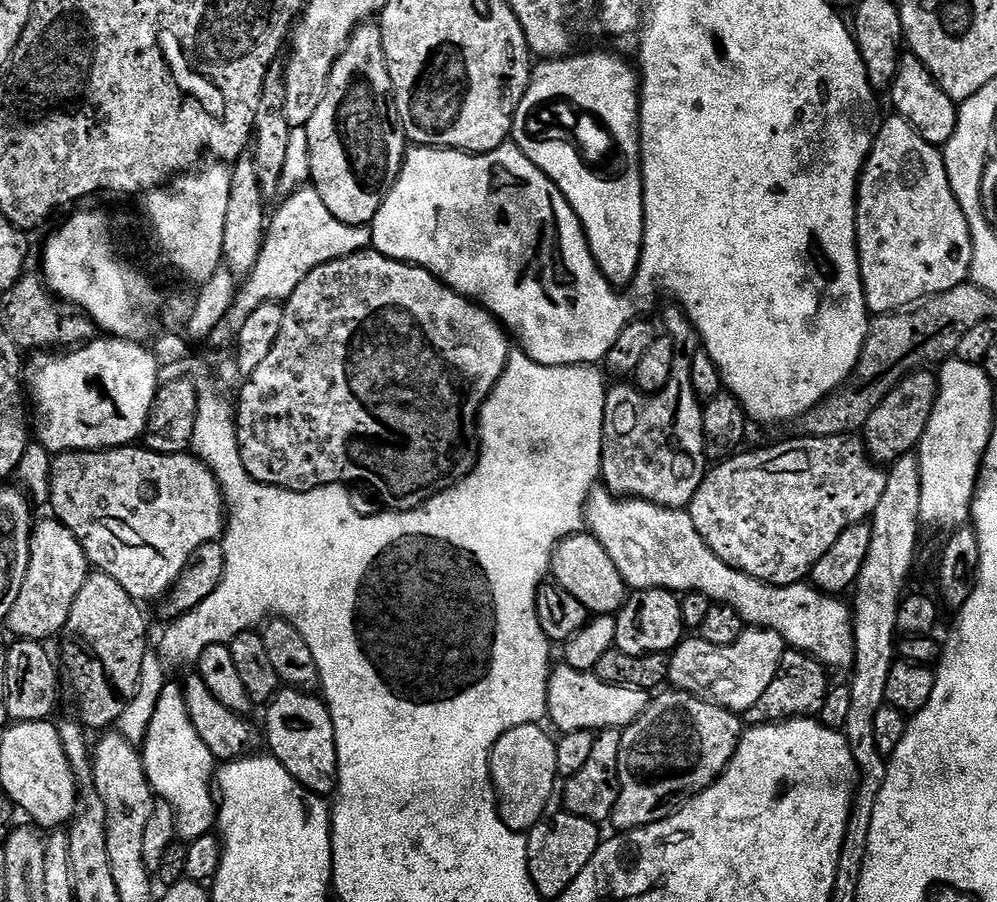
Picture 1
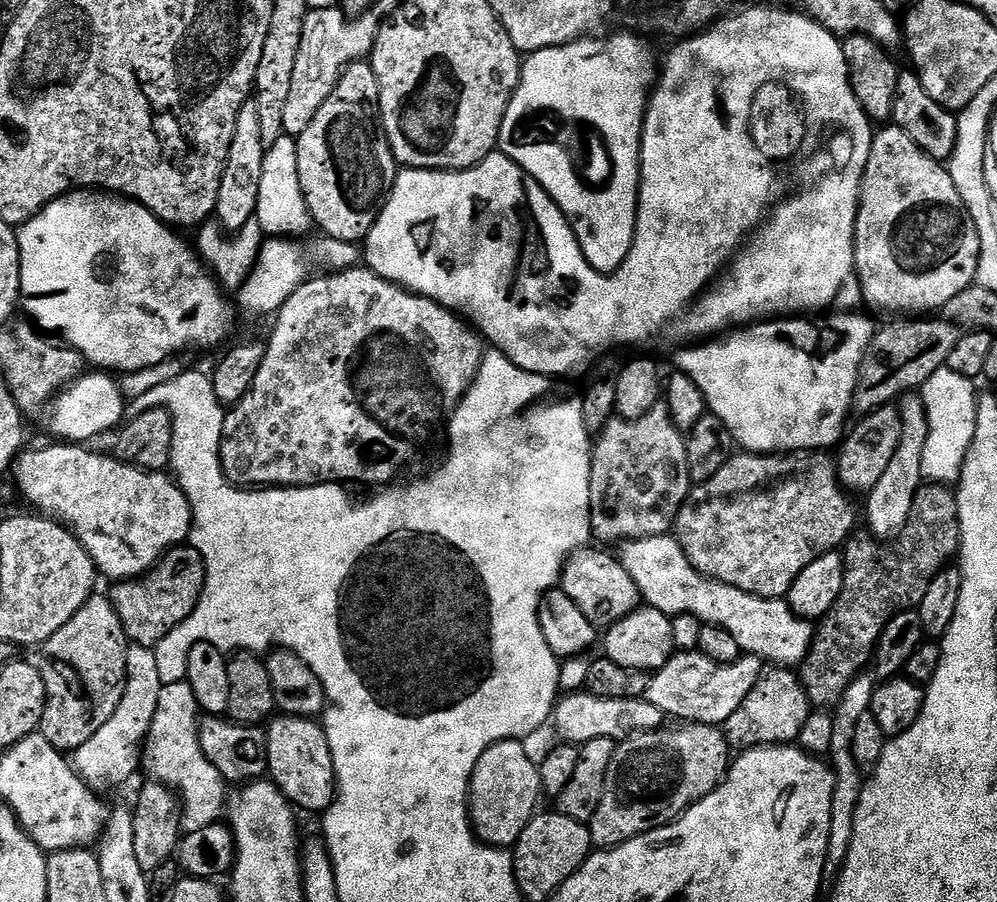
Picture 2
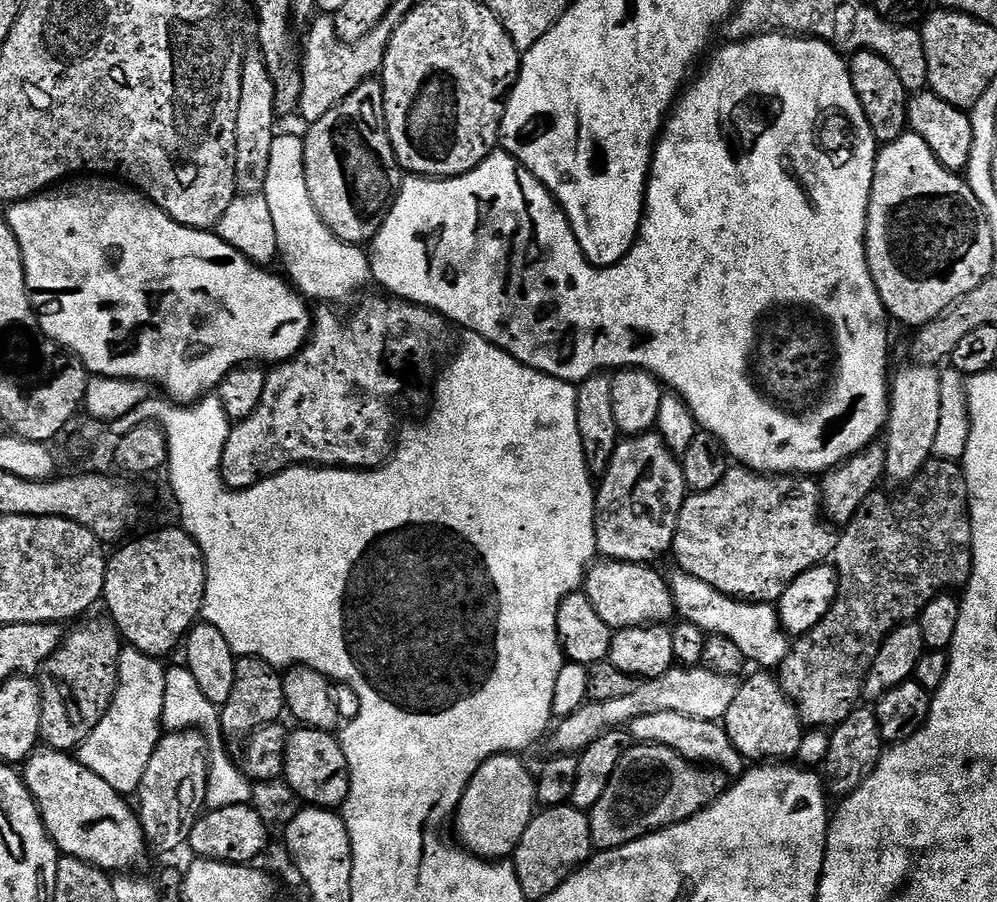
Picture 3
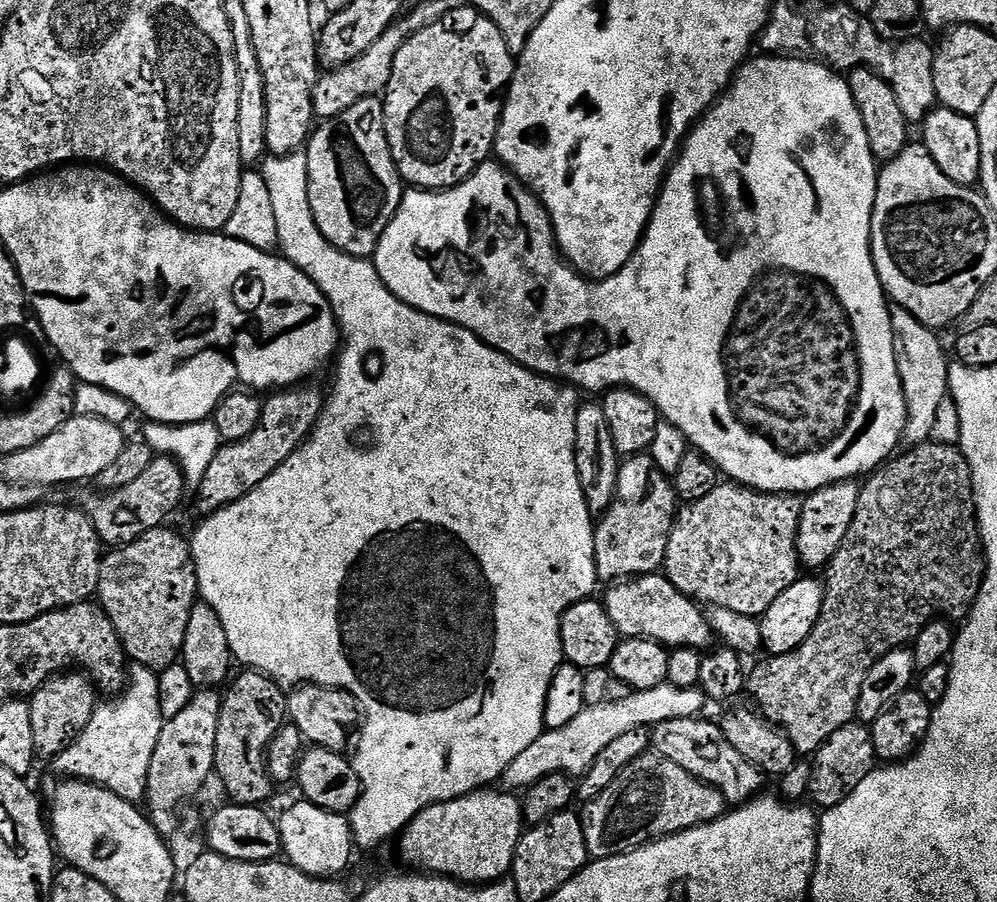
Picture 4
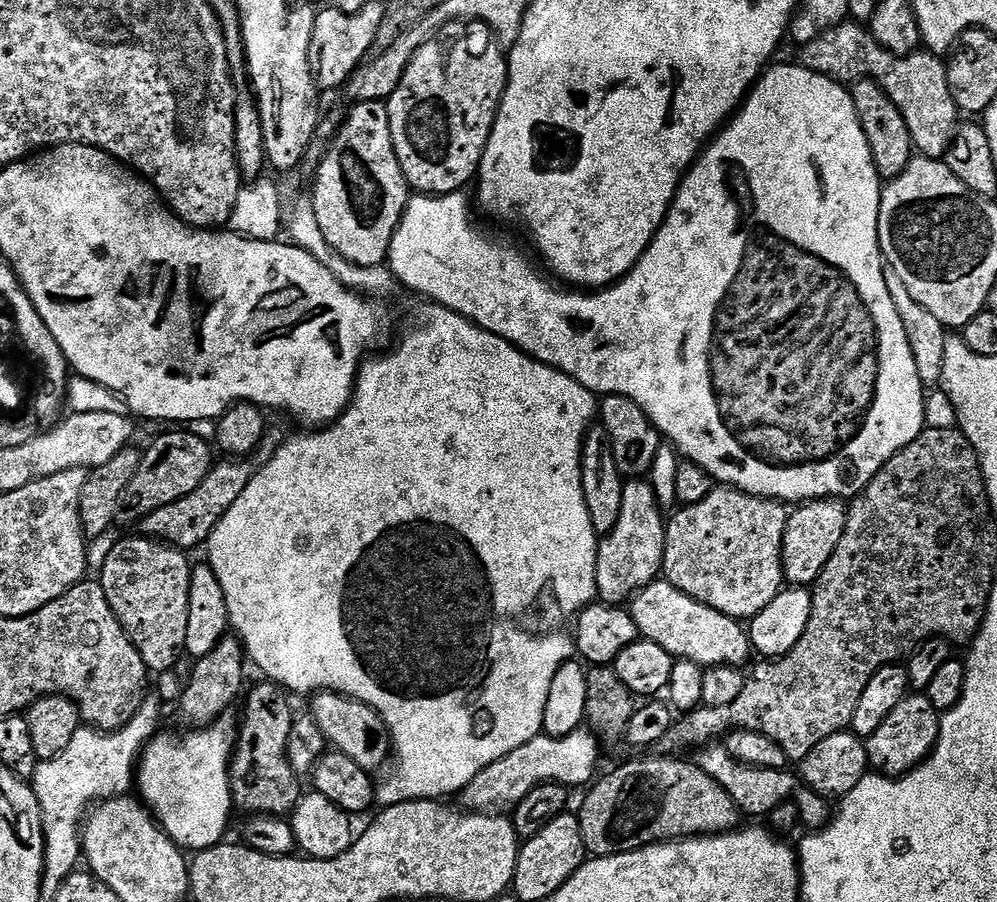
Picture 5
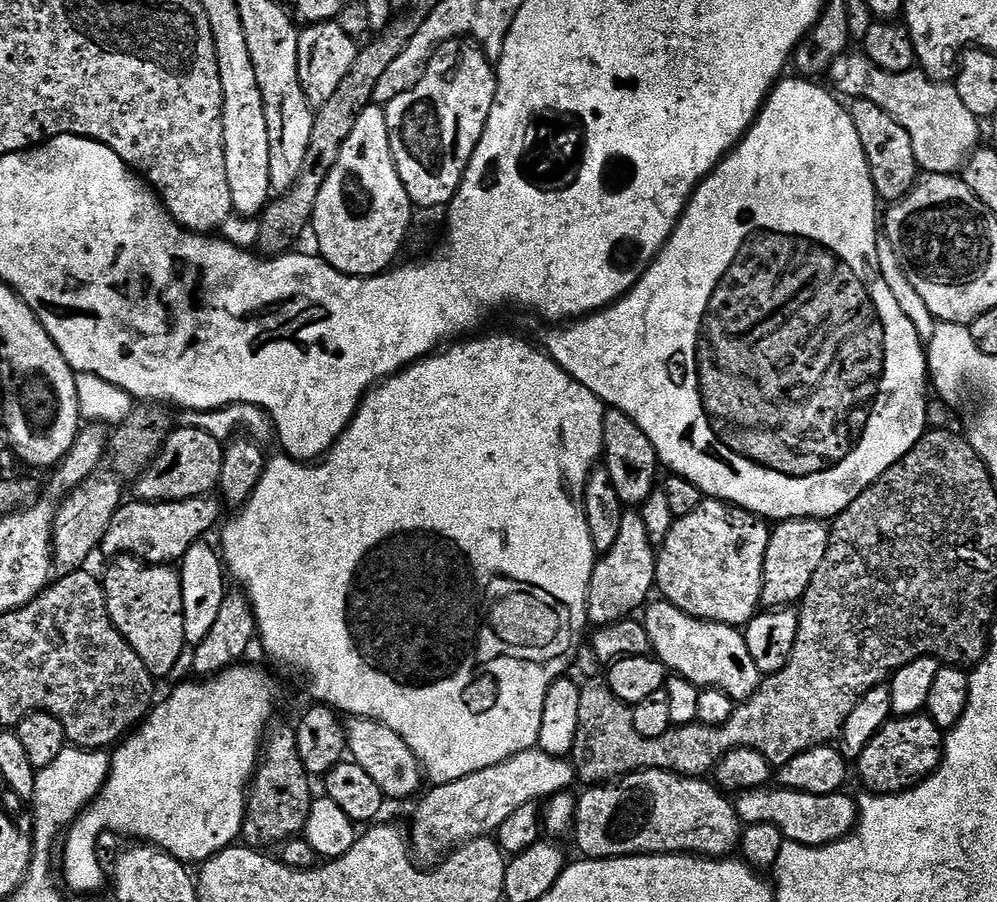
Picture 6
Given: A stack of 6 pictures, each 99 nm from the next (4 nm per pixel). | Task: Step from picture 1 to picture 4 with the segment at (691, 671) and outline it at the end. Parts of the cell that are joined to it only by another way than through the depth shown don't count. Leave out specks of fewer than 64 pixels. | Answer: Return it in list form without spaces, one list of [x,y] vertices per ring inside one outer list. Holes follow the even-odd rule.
[[[665,682],[650,690],[641,692],[629,691],[626,698],[618,702],[590,704],[581,710],[576,718],[561,729],[547,729],[536,741],[518,754],[514,762],[505,770],[502,780],[512,790],[527,790],[538,778],[546,778],[546,774],[566,772],[573,778],[583,777],[587,768],[622,734],[635,728],[653,729],[662,722],[670,722],[674,718],[699,717],[706,705],[706,697],[699,687],[679,688],[678,685]],[[520,788],[520,789],[516,789]]]

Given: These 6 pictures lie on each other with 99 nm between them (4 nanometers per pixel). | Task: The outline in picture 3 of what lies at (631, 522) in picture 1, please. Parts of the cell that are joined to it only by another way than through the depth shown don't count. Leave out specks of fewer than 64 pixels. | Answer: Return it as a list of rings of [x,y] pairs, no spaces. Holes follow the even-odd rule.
[[[679,570],[670,576],[672,597],[676,603],[676,611],[685,621],[700,627],[705,634],[730,638],[730,642],[742,650],[745,661],[752,660],[764,670],[779,669],[780,663],[788,657],[790,636],[780,625],[780,613],[771,604],[757,604],[747,600],[735,600],[733,596],[714,590],[714,586],[706,586],[698,578]]]

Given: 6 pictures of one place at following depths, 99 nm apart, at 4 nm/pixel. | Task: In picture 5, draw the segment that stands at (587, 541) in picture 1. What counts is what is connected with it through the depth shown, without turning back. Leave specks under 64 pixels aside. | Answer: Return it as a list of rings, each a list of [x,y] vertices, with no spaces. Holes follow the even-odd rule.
[[[657,578],[636,593],[630,601],[630,611],[637,633],[652,640],[673,658],[698,664],[704,670],[740,666],[750,656],[750,641],[745,625],[739,620],[729,620],[695,600],[680,595],[667,580]]]

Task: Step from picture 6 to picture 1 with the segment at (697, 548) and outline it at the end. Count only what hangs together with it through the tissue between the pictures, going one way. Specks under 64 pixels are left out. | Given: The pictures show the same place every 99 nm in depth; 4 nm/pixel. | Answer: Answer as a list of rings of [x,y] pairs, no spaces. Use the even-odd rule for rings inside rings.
[[[851,432],[833,436],[800,434],[797,440],[784,440],[757,452],[733,454],[713,468],[686,509],[698,534],[722,562],[778,586],[807,581],[818,558],[838,542],[842,530],[871,518],[886,491],[888,477],[887,471],[868,455],[863,439]]]

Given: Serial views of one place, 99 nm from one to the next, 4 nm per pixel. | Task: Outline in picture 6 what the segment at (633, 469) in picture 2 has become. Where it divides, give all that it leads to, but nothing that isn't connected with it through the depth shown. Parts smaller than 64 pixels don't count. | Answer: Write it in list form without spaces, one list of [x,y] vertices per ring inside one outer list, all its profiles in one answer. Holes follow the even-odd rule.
[[[625,511],[614,546],[610,546],[610,550],[597,559],[592,571],[588,587],[589,625],[601,629],[608,624],[617,624],[620,620],[629,619],[636,611],[639,613],[649,603],[648,595],[656,588],[657,555],[657,549],[647,537],[641,513]]]

